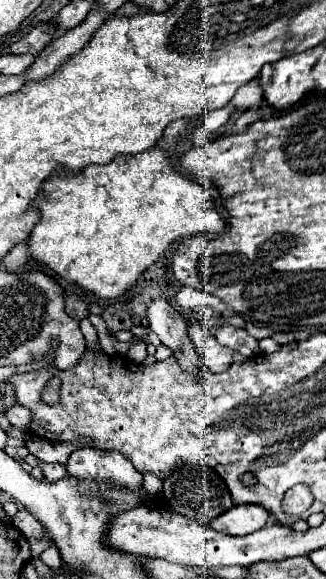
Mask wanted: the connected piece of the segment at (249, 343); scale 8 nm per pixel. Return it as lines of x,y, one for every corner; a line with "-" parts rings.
224,325
220,329
216,329
214,333
216,341
220,345
226,345
238,353
242,353
244,357
254,357
260,353
260,347
258,347
258,341
244,329
238,329
238,327
232,327
232,325

